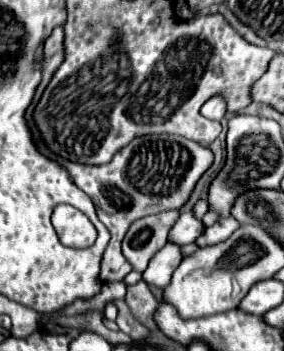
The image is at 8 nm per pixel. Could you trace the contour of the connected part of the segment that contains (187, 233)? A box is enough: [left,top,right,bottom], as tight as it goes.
[169,211,205,247]

